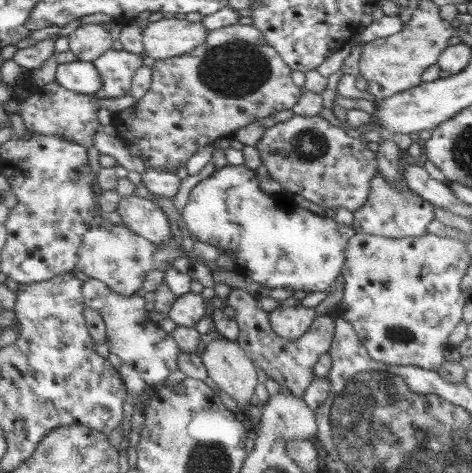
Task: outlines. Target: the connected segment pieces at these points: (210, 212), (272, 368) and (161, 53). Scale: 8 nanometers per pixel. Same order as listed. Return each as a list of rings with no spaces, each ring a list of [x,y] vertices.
[[[229,164],[215,170],[203,180],[199,180],[188,192],[183,208],[183,220],[189,234],[199,242],[211,244],[220,253],[232,254],[235,269],[256,287],[267,289],[287,288],[309,292],[327,291],[343,266],[344,250],[348,238],[354,233],[349,225],[341,225],[330,217],[319,216],[299,207],[290,196],[283,193],[267,194],[258,187],[254,171],[246,166]]]
[[[231,288],[225,300],[234,310],[234,321],[239,328],[235,343],[247,354],[254,367],[261,368],[266,378],[274,380],[278,386],[289,390],[289,394],[301,399],[305,389],[316,376],[312,366],[320,354],[328,352],[333,338],[334,324],[332,316],[315,315],[309,328],[292,341],[278,337],[268,323],[268,313],[258,305],[256,298],[247,289]]]
[[[161,19],[149,24],[143,32],[146,56],[164,60],[185,55],[199,44],[205,43],[208,32],[201,22]]]

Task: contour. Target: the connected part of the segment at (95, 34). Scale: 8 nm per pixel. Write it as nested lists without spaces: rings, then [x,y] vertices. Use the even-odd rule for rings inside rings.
[[[100,24],[80,25],[67,37],[70,49],[81,61],[93,62],[111,51],[116,32],[105,30]]]

